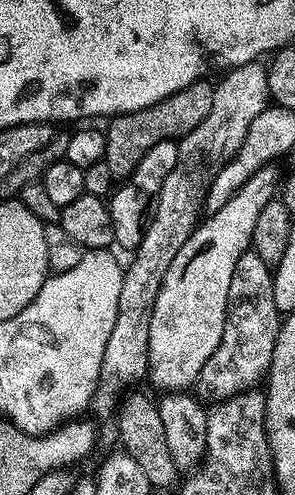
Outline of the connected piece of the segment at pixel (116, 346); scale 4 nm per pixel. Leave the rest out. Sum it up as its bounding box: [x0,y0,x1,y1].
[100,63,270,393]

